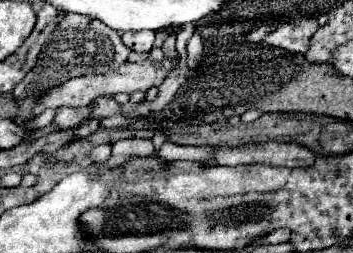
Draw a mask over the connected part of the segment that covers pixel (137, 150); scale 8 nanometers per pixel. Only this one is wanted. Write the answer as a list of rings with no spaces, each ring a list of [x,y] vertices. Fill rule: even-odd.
[[[125,138],[125,140],[117,140],[113,144],[113,154],[107,162],[97,163],[97,165],[104,168],[115,168],[131,156],[149,156],[149,154],[155,154],[155,152],[157,150],[155,150],[153,142],[147,140],[147,138]]]

